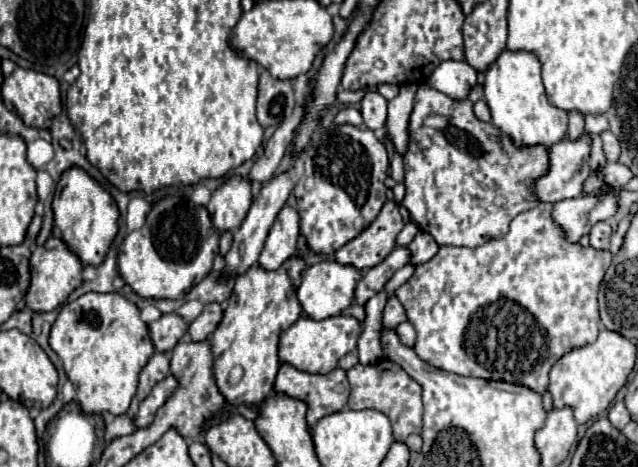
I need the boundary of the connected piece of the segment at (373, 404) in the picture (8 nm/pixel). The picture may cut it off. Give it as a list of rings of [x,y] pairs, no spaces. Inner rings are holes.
[[[376,362],[370,366],[356,364],[348,370],[350,382],[350,410],[378,410],[388,416],[394,428],[394,440],[404,442],[410,434],[422,432],[422,388],[416,380],[412,380],[398,364],[392,362]]]

